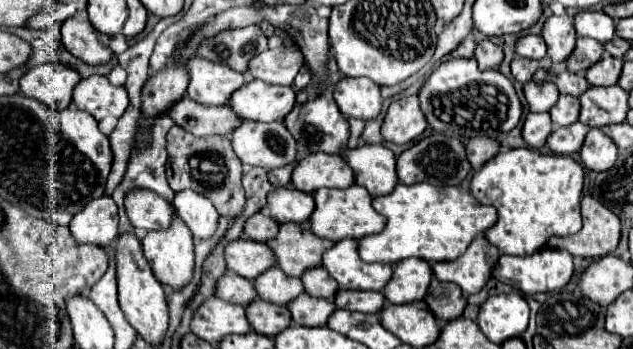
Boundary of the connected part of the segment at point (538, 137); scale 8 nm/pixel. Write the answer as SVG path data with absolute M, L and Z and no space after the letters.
M527 113L521 135L529 147L541 149L551 131L553 131L553 125L551 125L549 113Z

